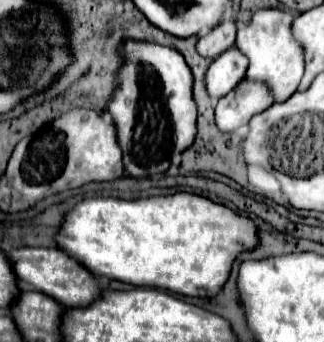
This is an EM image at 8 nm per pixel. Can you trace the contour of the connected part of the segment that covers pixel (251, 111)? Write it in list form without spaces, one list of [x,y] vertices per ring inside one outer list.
[[[243,79],[237,89],[221,97],[215,105],[215,125],[219,131],[229,133],[241,125],[247,125],[249,119],[273,103],[267,85]]]

